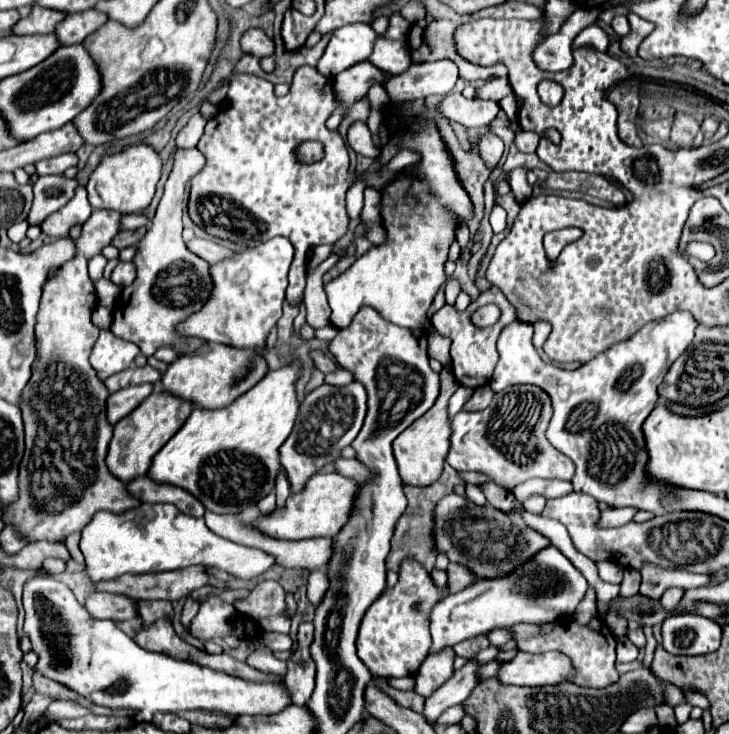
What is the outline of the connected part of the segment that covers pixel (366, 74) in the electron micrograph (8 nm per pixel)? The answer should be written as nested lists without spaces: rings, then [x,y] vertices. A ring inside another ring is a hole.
[[[360,62],[358,66],[352,66],[350,70],[344,70],[342,74],[338,74],[338,78],[334,78],[334,94],[340,106],[334,108],[326,126],[330,130],[336,130],[340,122],[346,118],[348,110],[366,96],[372,84],[382,82],[382,78],[384,78],[384,72],[372,66],[370,62]]]

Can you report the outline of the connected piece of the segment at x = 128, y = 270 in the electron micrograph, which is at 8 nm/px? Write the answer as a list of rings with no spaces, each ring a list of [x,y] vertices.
[[[120,262],[120,264],[114,268],[114,272],[112,272],[112,276],[110,276],[110,282],[114,282],[114,284],[120,286],[120,288],[126,288],[126,286],[130,286],[130,282],[134,282],[134,278],[136,278],[136,268],[134,268],[134,264],[132,264],[132,262]]]

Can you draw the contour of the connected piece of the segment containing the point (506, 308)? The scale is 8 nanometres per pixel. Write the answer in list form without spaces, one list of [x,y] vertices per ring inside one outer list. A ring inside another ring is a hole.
[[[496,286],[484,290],[464,312],[458,312],[454,306],[444,304],[444,306],[434,314],[432,326],[434,326],[440,334],[444,334],[444,336],[448,336],[448,338],[452,340],[452,348],[450,348],[452,372],[454,372],[456,380],[458,380],[462,386],[478,388],[478,386],[484,386],[484,384],[490,382],[492,372],[494,372],[494,368],[496,368],[496,364],[498,364],[498,350],[496,350],[498,334],[500,334],[500,330],[504,330],[504,326],[508,326],[508,324],[514,322],[514,320],[516,320],[514,308],[510,306],[510,302],[506,300],[506,296],[504,296]],[[488,302],[500,306],[500,310],[502,310],[500,320],[498,320],[494,326],[490,326],[490,328],[474,328],[474,324],[470,322],[470,314],[472,314],[474,310],[478,310],[480,306],[488,304]]]

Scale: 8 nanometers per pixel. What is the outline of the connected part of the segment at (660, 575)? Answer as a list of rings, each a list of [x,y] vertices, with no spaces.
[[[644,562],[640,568],[642,574],[642,584],[640,584],[640,594],[642,596],[652,596],[656,600],[662,598],[664,590],[668,588],[698,588],[704,586],[710,580],[710,574],[694,574],[684,568],[660,568],[656,564]]]

